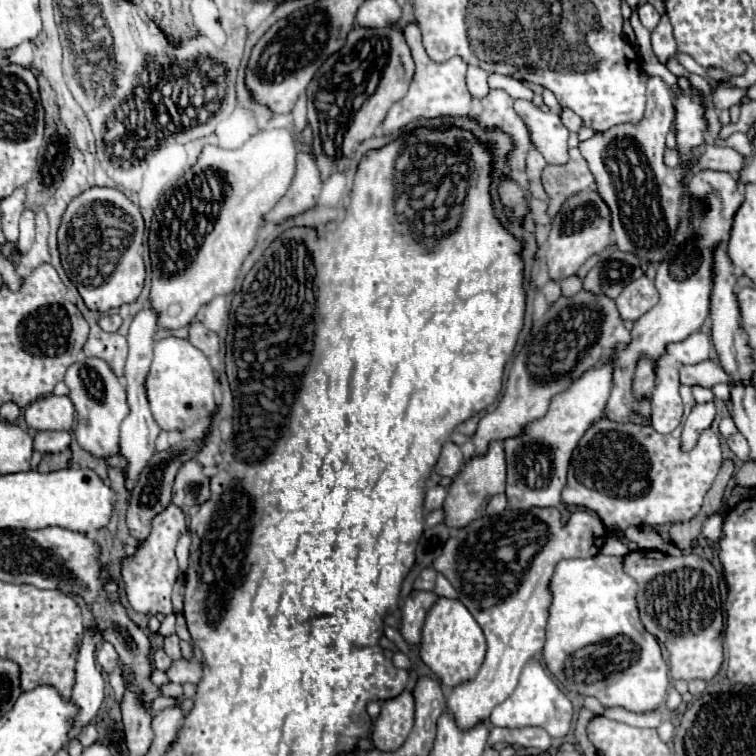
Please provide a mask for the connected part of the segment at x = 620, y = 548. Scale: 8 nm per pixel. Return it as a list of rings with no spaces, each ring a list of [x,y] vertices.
[[[608,538],[606,542],[604,542],[604,546],[602,546],[602,552],[606,552],[606,554],[618,554],[618,556],[626,556],[630,550],[626,548],[626,544],[622,544],[620,540],[616,540],[616,538]]]

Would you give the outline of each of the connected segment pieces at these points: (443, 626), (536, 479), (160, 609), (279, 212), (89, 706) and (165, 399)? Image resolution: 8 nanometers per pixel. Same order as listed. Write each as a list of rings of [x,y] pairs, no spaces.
[[[440,598],[426,616],[422,628],[422,644],[420,658],[422,662],[440,678],[442,686],[450,690],[450,686],[458,686],[458,682],[466,682],[466,678],[474,678],[478,674],[486,654],[486,640],[482,628],[472,618],[468,608],[458,600]]]
[[[604,358],[604,364],[588,370],[586,374],[582,374],[582,378],[572,382],[572,386],[566,392],[554,396],[546,416],[532,422],[526,428],[524,436],[510,438],[504,442],[508,462],[506,496],[510,508],[528,510],[534,506],[538,508],[562,506],[560,490],[566,484],[566,472],[572,450],[576,448],[578,440],[588,430],[588,426],[602,416],[602,410],[610,396],[610,388],[612,388],[612,364],[608,358]]]
[[[170,504],[164,512],[160,512],[152,520],[152,534],[142,544],[142,548],[138,548],[132,558],[122,560],[122,578],[126,584],[128,602],[136,612],[142,612],[148,616],[150,614],[164,614],[164,616],[172,614],[170,594],[178,578],[178,562],[174,556],[174,548],[176,548],[180,534],[184,532],[186,532],[186,516],[178,506]]]
[[[298,152],[296,176],[284,194],[284,198],[274,206],[270,214],[266,214],[268,222],[280,222],[288,216],[302,214],[318,204],[322,192],[322,180],[316,168],[316,158]]]
[[[92,624],[84,634],[84,640],[76,658],[76,684],[70,700],[78,706],[80,712],[70,722],[70,732],[68,732],[70,742],[78,740],[80,730],[96,718],[98,708],[104,700],[104,678],[94,658],[94,652],[100,640],[102,640],[102,630],[96,624]]]
[[[164,338],[154,346],[154,360],[146,376],[146,392],[154,420],[162,430],[186,428],[208,416],[214,408],[214,372],[208,358],[182,338]]]

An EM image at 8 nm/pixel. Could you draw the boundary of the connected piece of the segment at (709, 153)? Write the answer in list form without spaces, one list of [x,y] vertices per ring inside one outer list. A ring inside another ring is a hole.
[[[708,144],[698,158],[698,168],[710,168],[728,174],[736,174],[738,170],[742,170],[742,166],[744,166],[744,156],[730,146]]]

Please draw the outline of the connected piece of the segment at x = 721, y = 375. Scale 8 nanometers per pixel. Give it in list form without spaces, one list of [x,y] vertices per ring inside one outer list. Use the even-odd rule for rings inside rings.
[[[704,360],[692,366],[682,366],[680,370],[680,382],[684,386],[702,386],[702,388],[712,388],[720,382],[728,382],[728,374],[722,370],[718,362]]]

